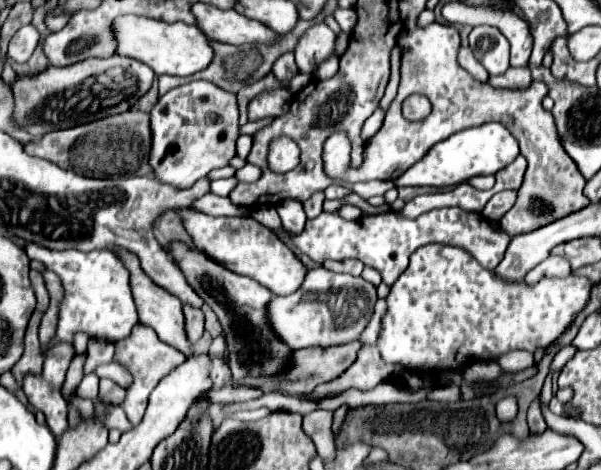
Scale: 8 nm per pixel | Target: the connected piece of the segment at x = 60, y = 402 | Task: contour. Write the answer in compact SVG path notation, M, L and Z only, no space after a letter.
M59 344L47 352L41 376L25 376L23 391L28 402L47 418L49 430L59 438L67 430L67 402L61 396L65 372L75 350L69 344Z

